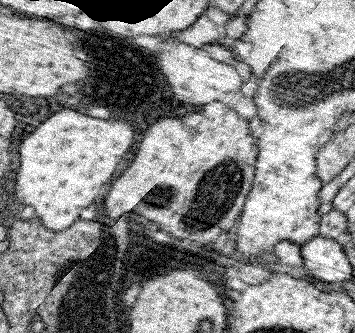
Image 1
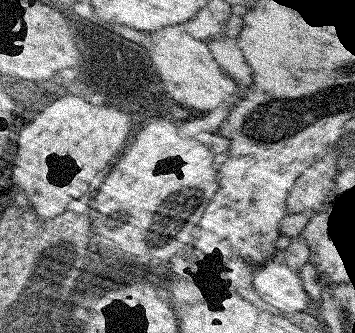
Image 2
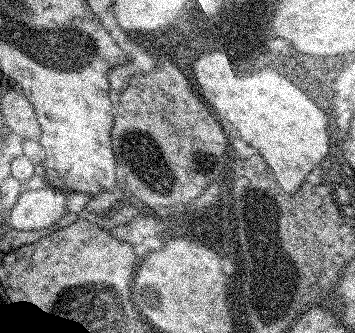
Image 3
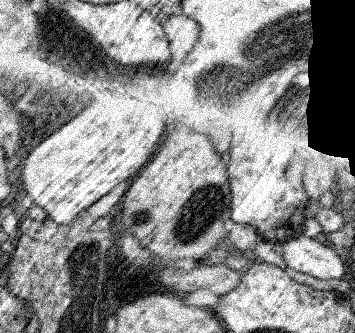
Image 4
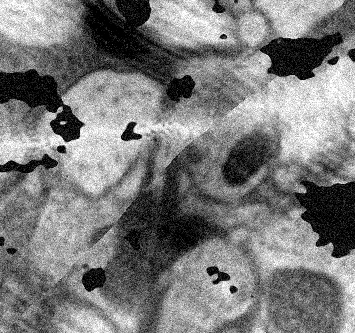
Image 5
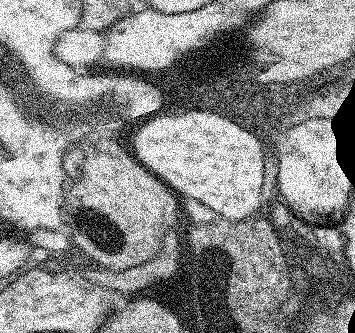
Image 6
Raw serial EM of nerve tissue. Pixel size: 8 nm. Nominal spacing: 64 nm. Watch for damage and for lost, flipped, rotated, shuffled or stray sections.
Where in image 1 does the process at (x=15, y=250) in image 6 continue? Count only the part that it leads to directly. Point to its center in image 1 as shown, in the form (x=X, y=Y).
(x=324, y=258)

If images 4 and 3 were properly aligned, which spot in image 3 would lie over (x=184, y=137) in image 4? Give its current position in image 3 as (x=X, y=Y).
(x=167, y=83)

